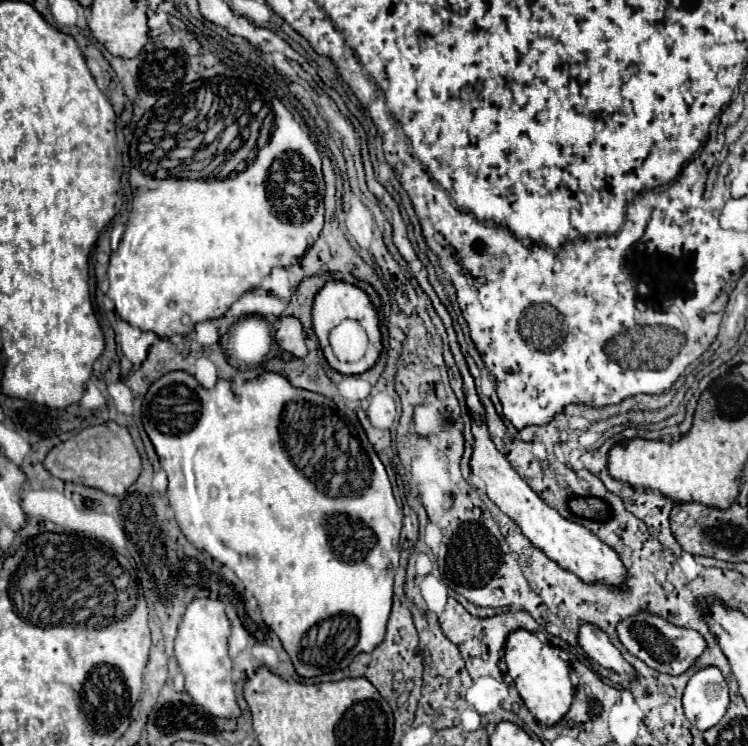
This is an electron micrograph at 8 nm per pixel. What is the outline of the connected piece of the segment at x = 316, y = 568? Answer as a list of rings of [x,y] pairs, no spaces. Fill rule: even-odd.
[[[176,370],[158,378],[148,388],[142,402],[142,424],[154,444],[162,470],[168,474],[168,500],[182,534],[196,548],[210,552],[214,560],[236,572],[236,576],[244,582],[246,590],[250,590],[258,600],[262,620],[278,634],[298,676],[302,678],[314,678],[320,674],[342,670],[360,652],[372,652],[384,640],[386,622],[392,608],[392,582],[398,570],[398,538],[402,528],[402,510],[398,508],[392,496],[392,486],[384,464],[370,446],[362,426],[356,422],[352,424],[356,430],[352,430],[350,424],[338,416],[338,408],[330,398],[294,388],[284,376],[274,372],[266,372],[250,382],[244,382],[244,386],[238,390],[234,390],[232,384],[226,380],[218,380],[212,390],[206,390],[196,382],[194,376]]]

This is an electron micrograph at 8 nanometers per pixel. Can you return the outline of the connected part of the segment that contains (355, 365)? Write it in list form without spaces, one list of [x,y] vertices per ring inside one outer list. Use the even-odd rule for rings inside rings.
[[[328,280],[318,292],[320,293],[314,296],[314,302],[312,304],[312,326],[314,326],[314,332],[316,332],[316,336],[318,336],[320,348],[322,348],[324,356],[326,356],[328,364],[330,364],[336,372],[340,372],[340,374],[364,374],[364,372],[368,372],[368,370],[376,364],[376,360],[378,360],[378,356],[380,356],[380,352],[382,352],[380,322],[378,322],[376,308],[374,308],[374,304],[370,302],[368,294],[366,294],[362,288],[358,288],[358,286],[350,284],[350,282],[344,282],[344,280]],[[346,318],[358,320],[358,322],[362,324],[362,328],[366,328],[366,334],[368,334],[368,340],[370,340],[368,350],[366,350],[366,356],[360,358],[358,362],[340,362],[340,360],[334,356],[334,352],[332,352],[332,348],[330,348],[330,344],[328,344],[328,332],[330,332],[330,328],[334,328],[338,322],[342,322],[342,320],[346,320]]]

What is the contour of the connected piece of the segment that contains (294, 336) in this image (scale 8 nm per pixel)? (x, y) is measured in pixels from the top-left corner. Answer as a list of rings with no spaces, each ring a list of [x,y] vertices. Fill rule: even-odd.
[[[292,316],[280,318],[278,328],[276,328],[276,342],[282,350],[294,354],[296,358],[304,358],[308,354],[306,344],[304,344],[302,324]]]

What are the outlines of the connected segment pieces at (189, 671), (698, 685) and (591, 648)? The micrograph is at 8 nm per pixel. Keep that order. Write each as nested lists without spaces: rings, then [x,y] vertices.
[[[196,598],[188,604],[186,614],[180,622],[174,656],[178,666],[188,682],[188,694],[192,700],[202,706],[212,716],[240,716],[240,708],[234,698],[234,682],[232,682],[232,658],[228,656],[228,636],[230,636],[230,620],[224,614],[224,604],[220,600]]]
[[[716,666],[700,668],[684,690],[686,718],[698,728],[708,730],[720,722],[728,708],[728,682]]]
[[[584,624],[578,632],[578,642],[584,648],[584,652],[600,666],[616,674],[628,674],[632,680],[636,680],[636,670],[624,660],[624,656],[614,648],[614,644],[600,628]]]

